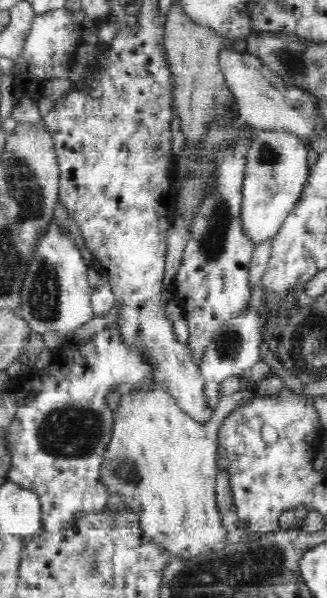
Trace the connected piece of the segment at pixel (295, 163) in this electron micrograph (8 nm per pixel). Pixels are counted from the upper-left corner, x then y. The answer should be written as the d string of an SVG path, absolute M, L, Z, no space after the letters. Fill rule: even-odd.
M267 129L256 130L255 134L245 170L242 216L249 235L258 243L268 236L275 236L288 213L302 197L311 173L308 168L308 151L311 148L305 138L292 131Z

